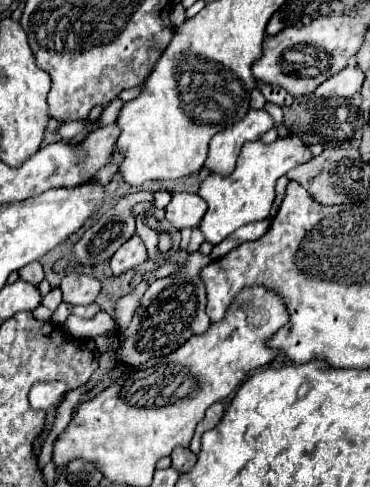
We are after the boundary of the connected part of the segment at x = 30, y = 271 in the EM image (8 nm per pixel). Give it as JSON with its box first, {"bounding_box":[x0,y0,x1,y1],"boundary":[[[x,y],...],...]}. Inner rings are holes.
{"bounding_box":[19,262,43,286],"boundary":[[[31,262],[29,266],[21,268],[19,270],[19,278],[25,280],[25,282],[29,282],[29,284],[33,284],[33,286],[39,286],[39,282],[43,280],[43,268],[41,268],[41,264],[39,262]]]}

